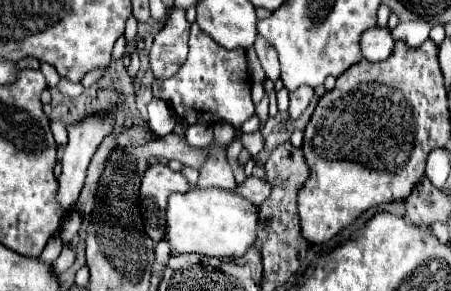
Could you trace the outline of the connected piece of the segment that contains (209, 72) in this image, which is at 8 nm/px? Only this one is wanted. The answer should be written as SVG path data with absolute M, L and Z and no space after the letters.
M192 23L188 59L174 77L166 81L154 81L152 93L154 97L170 103L174 113L186 119L190 125L228 121L230 125L240 127L254 113L254 103L250 99L250 83L252 81L246 65L246 51L228 51L220 47L206 33L202 33L196 23Z

